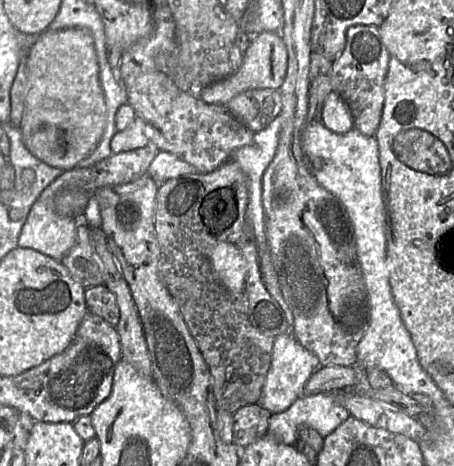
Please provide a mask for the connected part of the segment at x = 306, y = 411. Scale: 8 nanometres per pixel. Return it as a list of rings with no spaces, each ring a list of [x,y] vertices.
[[[323,392],[315,395],[299,397],[288,409],[270,415],[267,435],[277,442],[294,445],[299,438],[298,428],[307,426],[315,429],[323,438],[340,426],[350,413],[337,400],[335,392]]]

